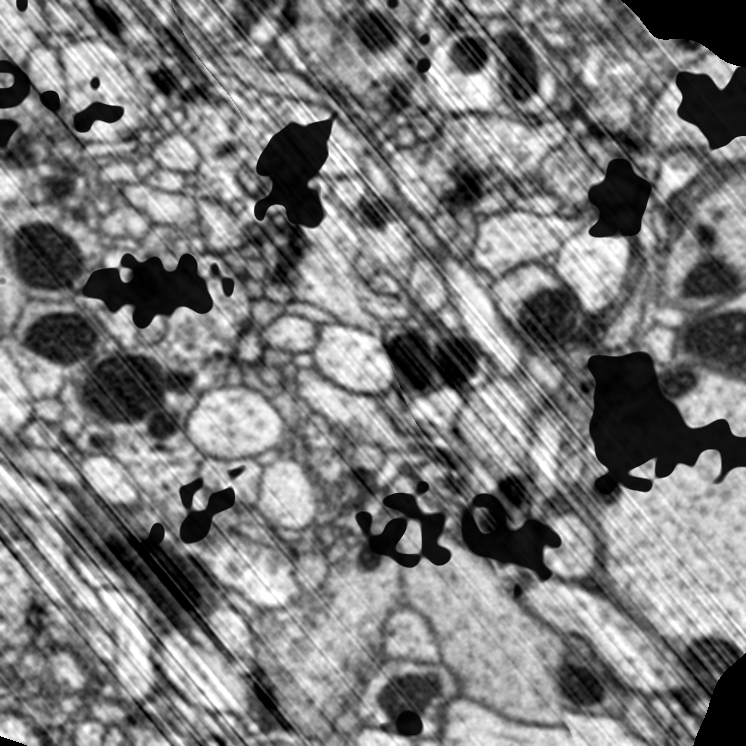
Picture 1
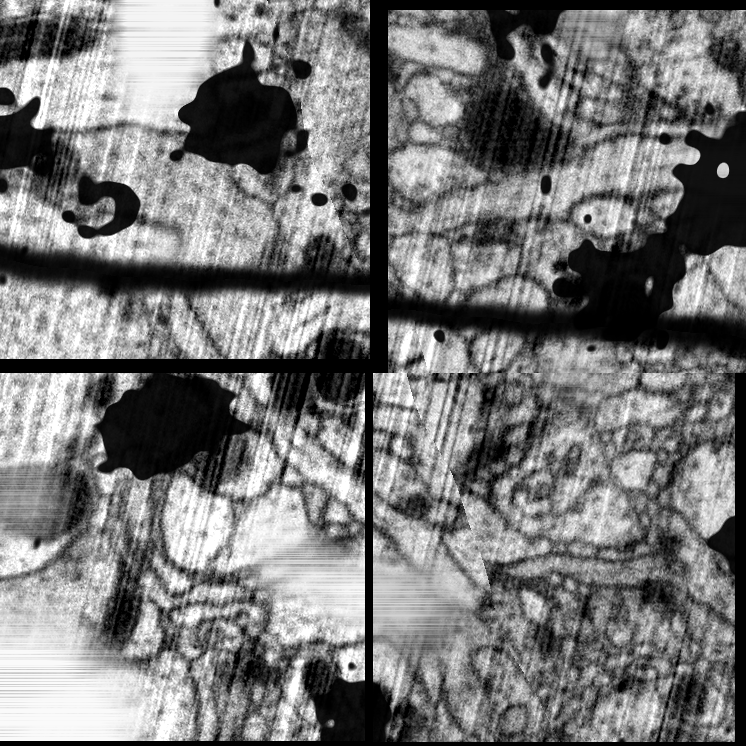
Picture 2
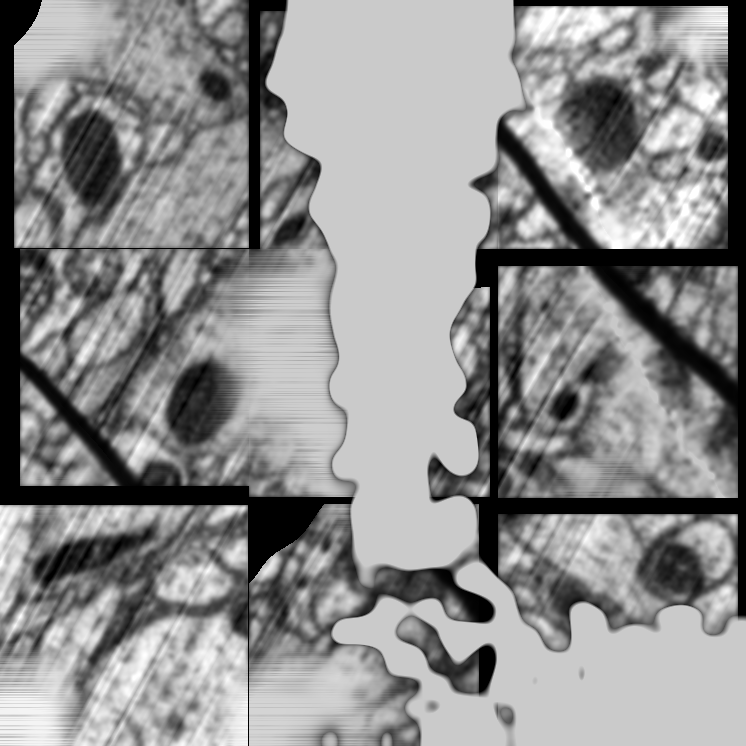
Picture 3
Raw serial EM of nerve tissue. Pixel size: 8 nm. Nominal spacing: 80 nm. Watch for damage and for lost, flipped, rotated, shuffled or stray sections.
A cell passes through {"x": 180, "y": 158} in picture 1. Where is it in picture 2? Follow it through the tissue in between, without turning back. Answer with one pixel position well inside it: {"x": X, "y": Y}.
{"x": 636, "y": 470}

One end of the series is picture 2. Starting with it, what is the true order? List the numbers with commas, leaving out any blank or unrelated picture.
2, 1, 3

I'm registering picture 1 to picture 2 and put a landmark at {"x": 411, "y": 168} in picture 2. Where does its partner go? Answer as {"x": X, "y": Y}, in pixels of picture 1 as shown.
{"x": 272, "y": 587}

